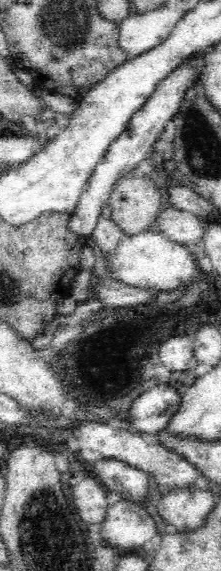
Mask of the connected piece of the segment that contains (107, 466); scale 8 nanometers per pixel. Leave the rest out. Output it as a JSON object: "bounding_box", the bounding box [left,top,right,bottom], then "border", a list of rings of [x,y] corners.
{"bounding_box":[92,457,151,503],"border":[[[99,457],[92,460],[95,476],[107,490],[115,491],[123,498],[142,503],[149,493],[151,474],[147,471],[117,460],[115,457]]]}

